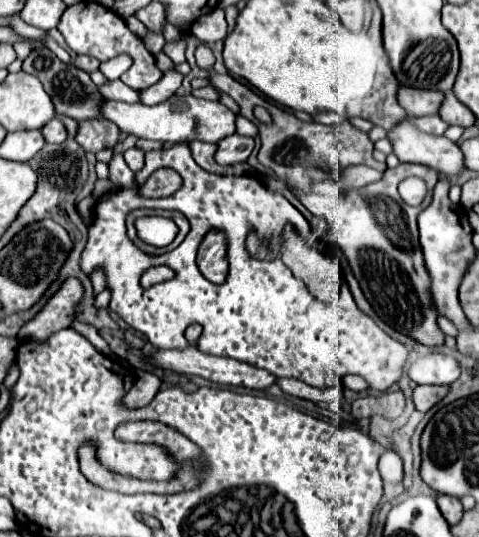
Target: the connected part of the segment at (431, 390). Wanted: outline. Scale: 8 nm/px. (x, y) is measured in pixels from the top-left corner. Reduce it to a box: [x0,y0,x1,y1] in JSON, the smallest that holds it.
[413,385,447,411]

